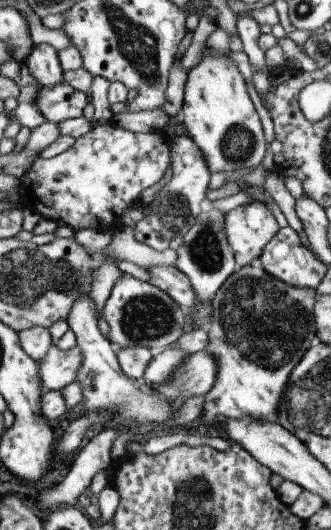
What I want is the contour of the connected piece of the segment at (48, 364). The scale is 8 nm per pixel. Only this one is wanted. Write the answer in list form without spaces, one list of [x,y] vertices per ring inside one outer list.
[[[50,346],[44,360],[37,362],[38,376],[42,382],[42,393],[50,390],[60,390],[76,381],[78,370],[82,366],[82,350],[75,346],[71,349],[61,350]]]

